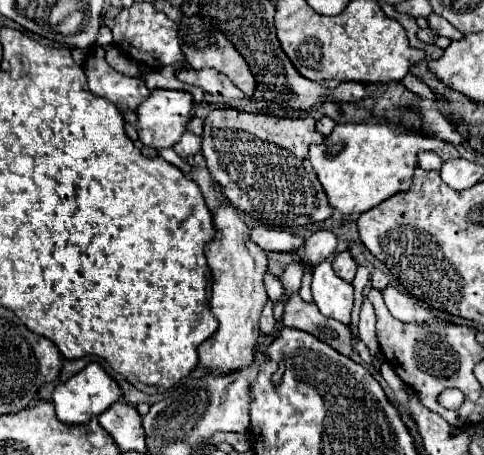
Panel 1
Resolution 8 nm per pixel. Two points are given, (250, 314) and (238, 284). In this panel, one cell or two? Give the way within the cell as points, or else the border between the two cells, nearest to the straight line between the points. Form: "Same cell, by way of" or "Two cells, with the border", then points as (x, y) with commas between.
Same cell, by way of (248, 305)

